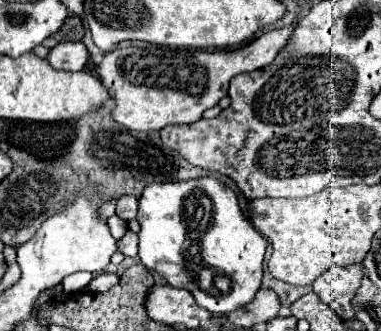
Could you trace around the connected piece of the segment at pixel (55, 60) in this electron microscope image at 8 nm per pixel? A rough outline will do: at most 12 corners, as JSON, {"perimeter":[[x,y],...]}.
{"perimeter":[[82,41],[58,43],[48,53],[56,69],[82,71],[90,53]]}

